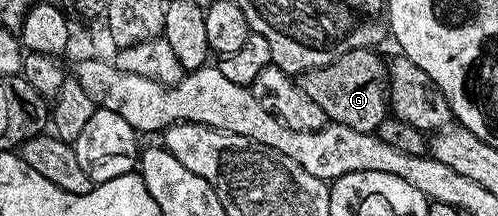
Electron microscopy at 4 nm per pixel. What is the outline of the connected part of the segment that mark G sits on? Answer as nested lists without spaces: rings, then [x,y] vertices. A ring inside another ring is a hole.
[[[372,47],[351,49],[346,51],[346,55],[334,59],[334,63],[326,63],[299,78],[298,83],[302,87],[302,91],[306,91],[306,95],[310,95],[310,99],[314,99],[314,103],[318,103],[318,107],[322,107],[322,111],[326,111],[329,122],[345,125],[354,131],[376,133],[379,125],[389,116],[388,65],[376,52],[377,50]]]

